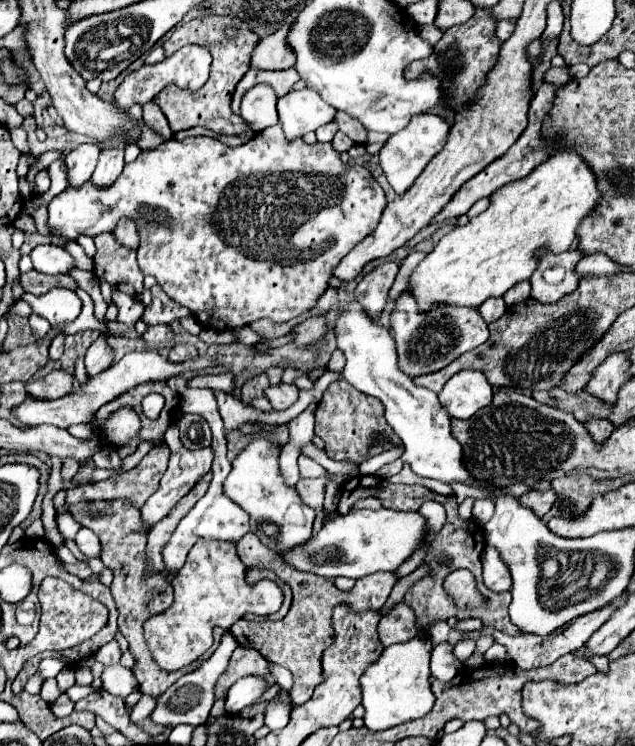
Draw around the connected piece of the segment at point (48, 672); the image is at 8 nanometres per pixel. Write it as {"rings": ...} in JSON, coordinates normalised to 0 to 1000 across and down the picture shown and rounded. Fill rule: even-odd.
{"rings":[[[72,882],[63,887],[63,895],[60,895],[60,903],[66,909],[88,909],[91,901],[101,895],[104,890],[98,885],[82,885],[82,882]]]}

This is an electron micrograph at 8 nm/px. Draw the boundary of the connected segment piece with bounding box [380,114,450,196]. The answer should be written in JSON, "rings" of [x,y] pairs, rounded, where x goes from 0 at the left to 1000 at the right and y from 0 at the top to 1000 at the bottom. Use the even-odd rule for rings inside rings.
{"rings":[[[661,153],[661,155],[652,155],[636,174],[611,185],[611,190],[598,201],[598,223],[627,263],[652,247],[658,233],[668,228],[671,217],[677,217],[677,212],[696,201],[696,196],[702,193],[706,174],[709,169],[699,158],[687,153]]]}

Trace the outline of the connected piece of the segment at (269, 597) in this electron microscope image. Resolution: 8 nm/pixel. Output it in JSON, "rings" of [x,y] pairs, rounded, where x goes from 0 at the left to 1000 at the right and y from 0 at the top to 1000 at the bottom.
{"rings":[[[315,721],[306,735],[296,740],[296,751],[290,761],[280,767],[280,775],[271,780],[274,788],[274,807],[265,818],[258,818],[255,826],[236,826],[227,834],[227,858],[233,863],[233,871],[243,882],[243,887],[258,898],[283,898],[306,885],[312,885],[331,866],[334,866],[334,842],[350,839],[362,842],[372,831],[378,831],[384,823],[397,820],[406,826],[431,823],[444,810],[444,791],[428,777],[406,777],[403,783],[387,780],[387,759],[381,756],[372,729],[356,724],[324,724]]]}

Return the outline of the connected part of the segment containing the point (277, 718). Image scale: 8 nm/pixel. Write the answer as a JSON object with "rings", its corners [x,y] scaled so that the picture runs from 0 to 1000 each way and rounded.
{"rings":[[[428,941],[422,946],[422,952],[419,952],[416,971],[425,979],[438,979],[438,976],[447,976],[454,971],[454,962],[457,962],[457,949],[454,946],[444,946],[444,941],[438,941],[438,944]]]}

